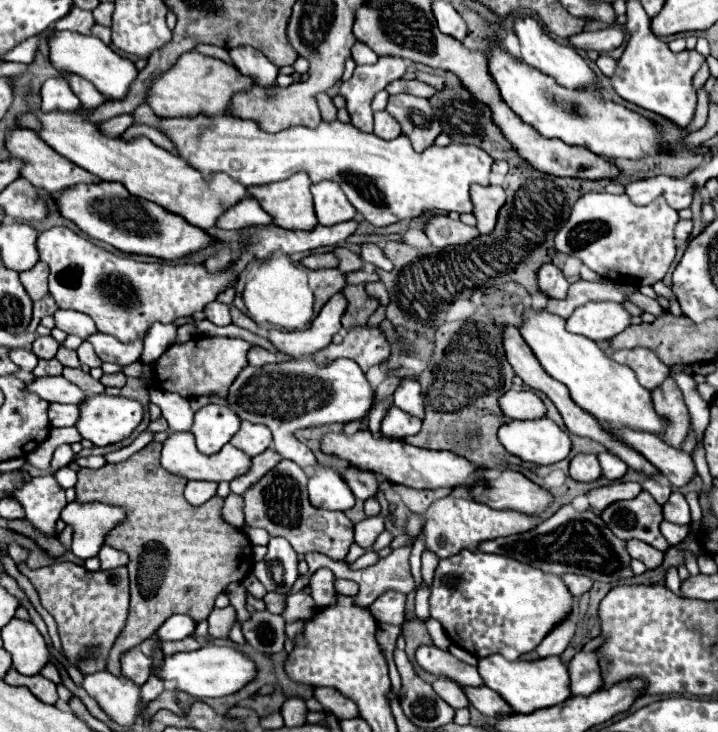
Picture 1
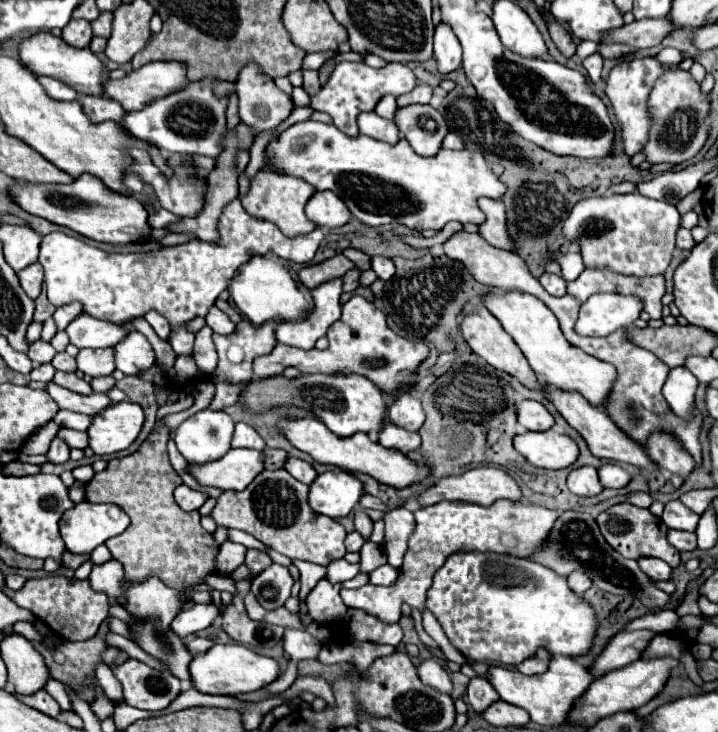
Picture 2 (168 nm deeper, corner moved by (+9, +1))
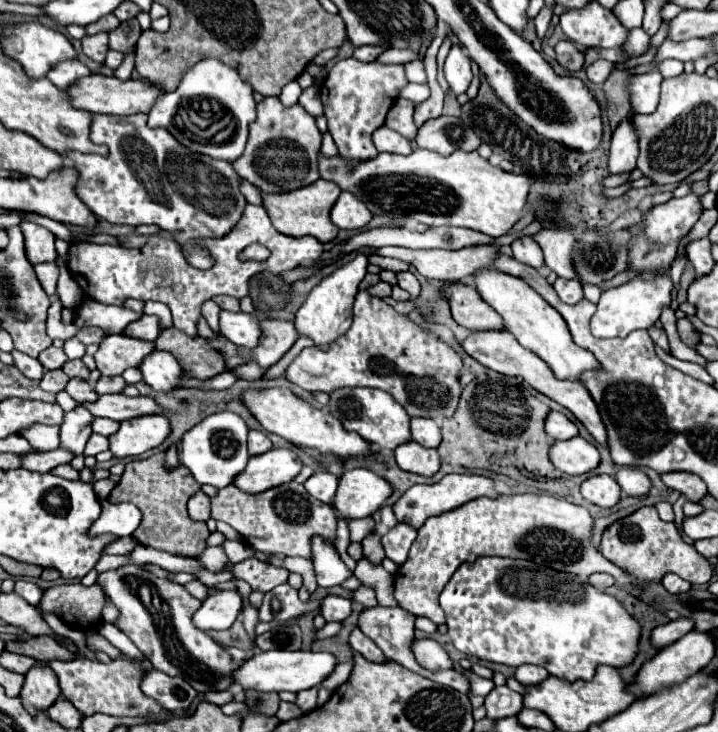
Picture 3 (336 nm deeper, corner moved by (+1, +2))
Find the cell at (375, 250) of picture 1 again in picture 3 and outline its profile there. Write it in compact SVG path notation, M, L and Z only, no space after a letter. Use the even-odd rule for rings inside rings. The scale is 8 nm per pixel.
M399 272L397 274L397 280L399 280L399 286L411 294L411 298L417 298L419 296L421 284L417 282L417 278L411 272Z

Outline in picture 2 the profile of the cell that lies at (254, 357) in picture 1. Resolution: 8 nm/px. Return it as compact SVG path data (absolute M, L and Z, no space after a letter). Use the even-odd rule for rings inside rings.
M351 297L343 305L343 315L339 321L335 321L333 331L327 333L329 347L327 349L295 349L289 345L277 345L271 355L259 357L253 363L253 375L263 379L271 375L283 373L285 367L295 365L301 373L359 373L371 379L381 391L395 395L401 387L411 383L409 375L415 371L415 367L427 357L429 349L421 341L411 341L405 337L395 335L387 323L385 315L367 299L363 297Z

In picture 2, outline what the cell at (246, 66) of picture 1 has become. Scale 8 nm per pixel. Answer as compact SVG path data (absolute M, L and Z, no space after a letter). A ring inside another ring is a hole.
M247 63L235 83L239 95L239 117L261 133L277 127L293 111L291 97L279 91L269 75L259 71L257 63Z

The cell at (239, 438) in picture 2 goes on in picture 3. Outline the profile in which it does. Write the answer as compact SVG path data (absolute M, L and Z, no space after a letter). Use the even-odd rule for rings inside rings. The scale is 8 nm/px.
M257 430L249 432L249 454L251 456L265 454L271 448L273 448L273 444L271 444L271 440L263 432L257 432Z

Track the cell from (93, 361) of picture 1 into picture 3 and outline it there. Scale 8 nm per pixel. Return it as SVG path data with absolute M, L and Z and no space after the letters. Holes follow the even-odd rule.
M111 334L105 336L97 354L97 370L103 376L119 376L131 366L139 366L147 354L155 348L153 342L143 342L125 334Z

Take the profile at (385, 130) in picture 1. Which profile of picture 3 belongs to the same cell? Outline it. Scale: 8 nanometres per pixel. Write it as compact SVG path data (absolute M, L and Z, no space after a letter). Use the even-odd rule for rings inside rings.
M381 126L373 132L373 144L379 152L391 152L391 154L403 154L403 156L413 152L409 140L387 126Z

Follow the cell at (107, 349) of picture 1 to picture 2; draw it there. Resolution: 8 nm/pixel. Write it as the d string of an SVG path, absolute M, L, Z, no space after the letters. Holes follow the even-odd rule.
M135 329L127 333L127 339L123 339L123 343L117 343L113 347L113 355L115 367L125 375L137 375L141 369L147 369L155 363L155 353L149 341Z

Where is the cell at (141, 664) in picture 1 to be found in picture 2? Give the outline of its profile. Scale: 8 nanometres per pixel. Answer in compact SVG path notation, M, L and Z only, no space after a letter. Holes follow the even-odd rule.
M137 659L111 665L111 671L125 689L125 703L137 709L163 709L181 691L181 681L175 675L151 669Z

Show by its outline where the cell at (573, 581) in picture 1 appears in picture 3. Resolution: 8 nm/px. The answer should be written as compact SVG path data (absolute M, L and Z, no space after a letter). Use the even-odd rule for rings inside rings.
M591 574L591 576L589 576L589 584L595 586L595 588L599 588L599 590L605 590L605 588L613 586L615 580L613 580L613 576L609 576L609 574Z

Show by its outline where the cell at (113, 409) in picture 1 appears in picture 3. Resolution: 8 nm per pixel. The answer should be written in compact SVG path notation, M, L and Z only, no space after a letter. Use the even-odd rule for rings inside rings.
M139 416L121 422L121 428L109 436L109 450L117 458L139 456L157 448L171 434L171 424L165 416Z

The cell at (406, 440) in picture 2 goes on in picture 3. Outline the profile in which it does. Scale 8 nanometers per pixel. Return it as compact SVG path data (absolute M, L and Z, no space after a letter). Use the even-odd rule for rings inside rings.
M407 442L407 444L397 446L395 458L397 458L397 464L401 470L413 472L419 476L427 476L427 478L437 474L439 466L441 466L437 450L423 448L417 442Z

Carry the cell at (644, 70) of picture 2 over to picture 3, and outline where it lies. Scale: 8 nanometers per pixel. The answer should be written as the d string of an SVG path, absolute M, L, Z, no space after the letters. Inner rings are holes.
M625 120L619 124L619 128L613 134L613 142L609 150L609 172L625 174L635 170L637 154L639 154L639 144L635 138L635 132L629 126L629 120Z

